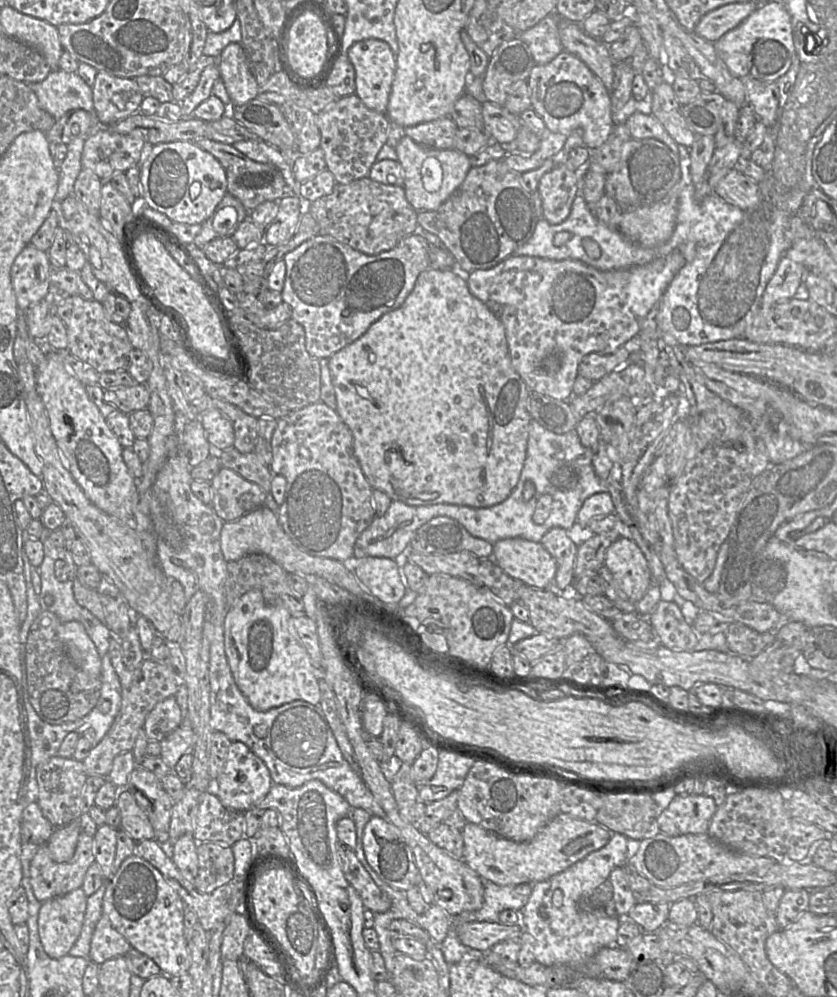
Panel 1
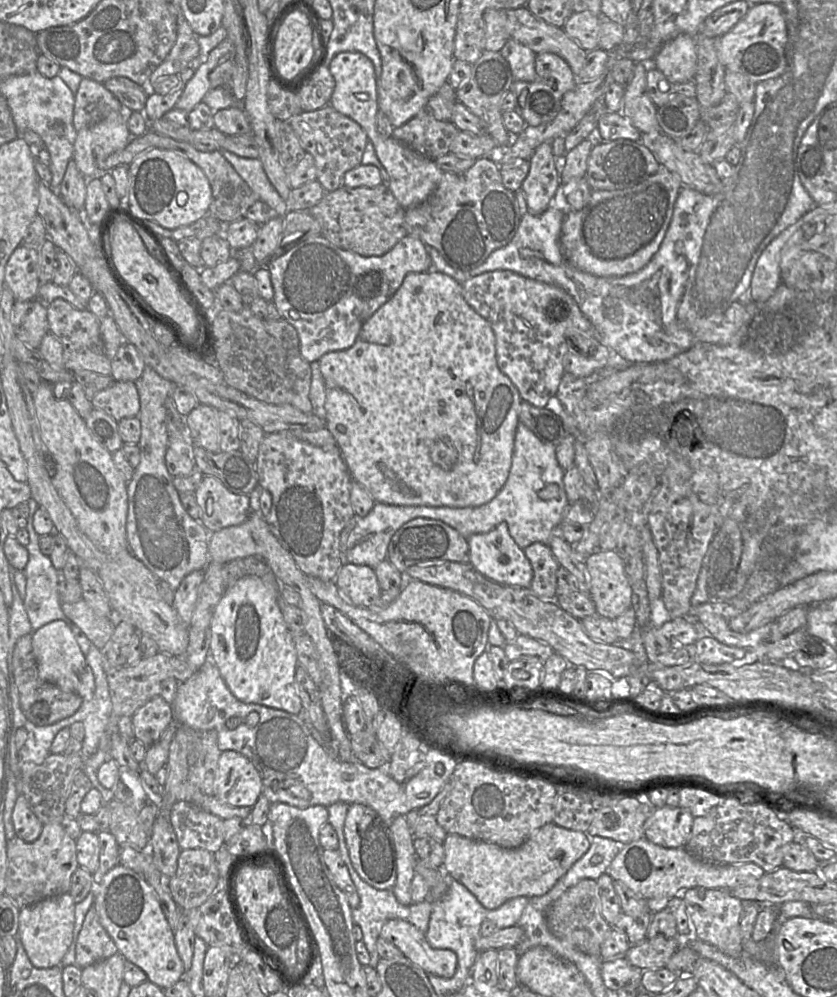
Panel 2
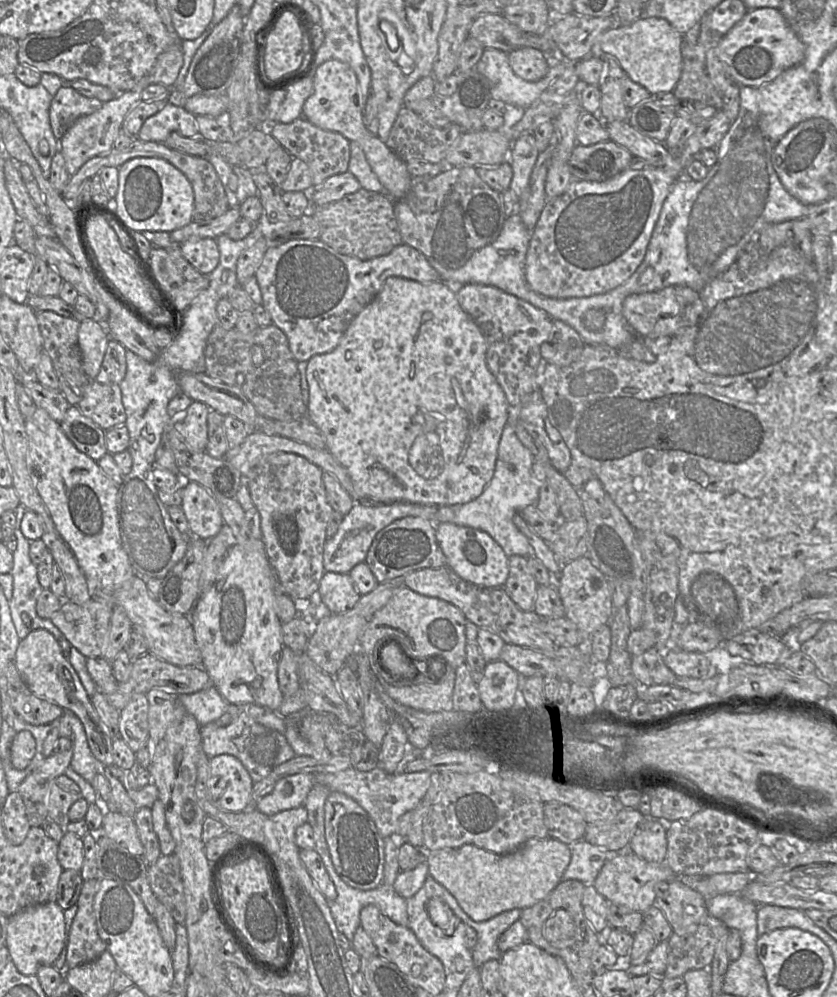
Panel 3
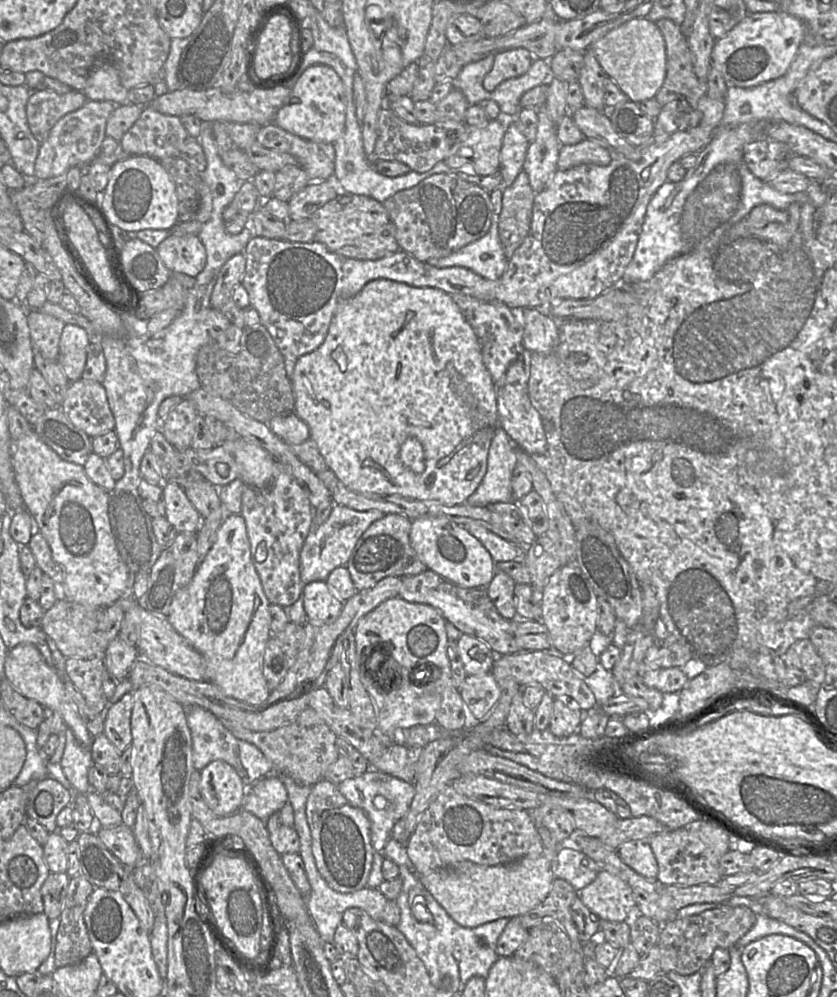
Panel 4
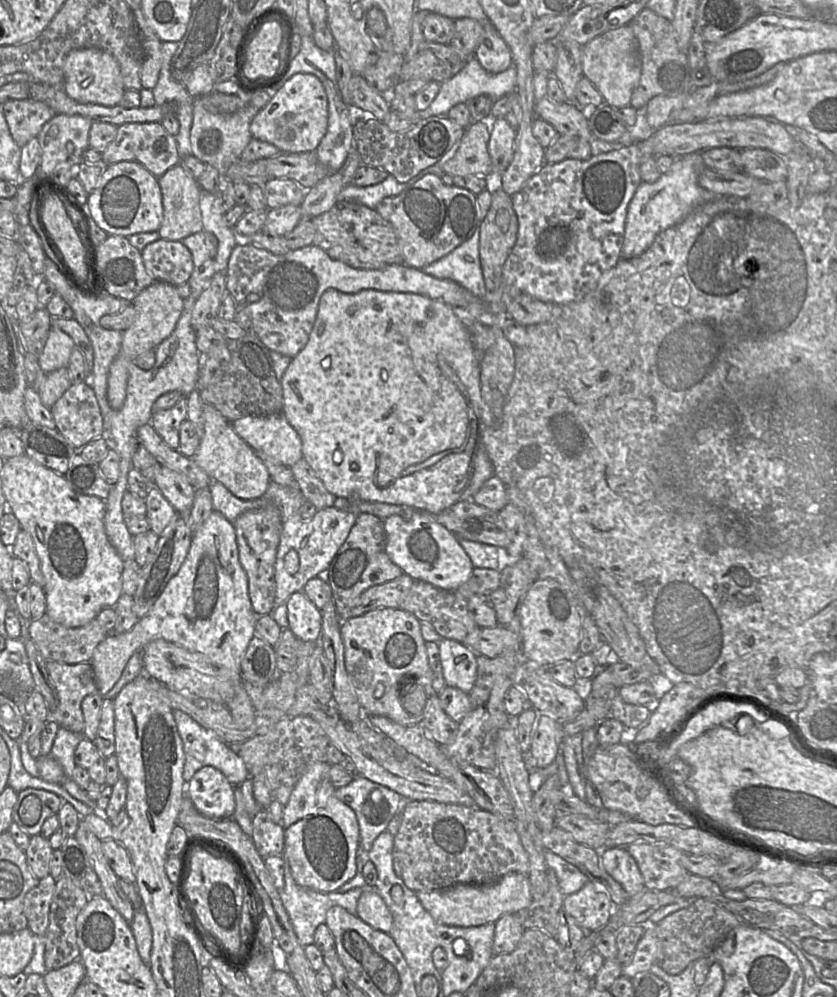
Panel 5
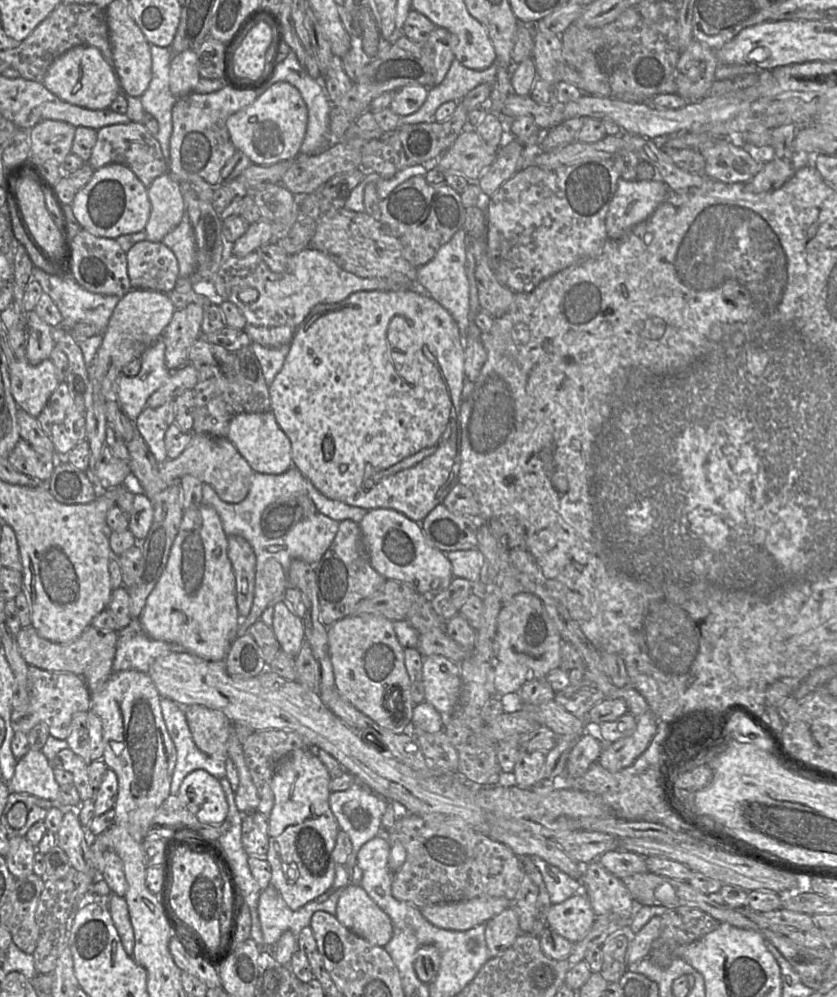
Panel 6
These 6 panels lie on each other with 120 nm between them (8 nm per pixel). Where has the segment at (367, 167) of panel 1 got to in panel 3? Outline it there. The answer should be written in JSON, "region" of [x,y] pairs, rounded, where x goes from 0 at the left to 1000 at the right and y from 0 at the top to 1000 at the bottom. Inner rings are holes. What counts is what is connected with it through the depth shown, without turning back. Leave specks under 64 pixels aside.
{"region":[[[362,117],[348,123],[326,124],[320,131],[350,158],[357,158],[367,164],[374,188],[382,187],[395,177],[416,171],[418,141],[404,132],[384,129]]]}

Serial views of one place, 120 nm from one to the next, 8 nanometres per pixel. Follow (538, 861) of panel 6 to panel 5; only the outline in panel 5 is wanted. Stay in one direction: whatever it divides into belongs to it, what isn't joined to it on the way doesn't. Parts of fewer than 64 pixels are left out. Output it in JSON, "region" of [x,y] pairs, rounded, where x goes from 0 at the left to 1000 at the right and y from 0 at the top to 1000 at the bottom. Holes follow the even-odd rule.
{"region":[[[654,853],[651,863],[655,871],[665,879],[669,893],[675,899],[692,894],[704,885],[697,875],[668,858]]]}

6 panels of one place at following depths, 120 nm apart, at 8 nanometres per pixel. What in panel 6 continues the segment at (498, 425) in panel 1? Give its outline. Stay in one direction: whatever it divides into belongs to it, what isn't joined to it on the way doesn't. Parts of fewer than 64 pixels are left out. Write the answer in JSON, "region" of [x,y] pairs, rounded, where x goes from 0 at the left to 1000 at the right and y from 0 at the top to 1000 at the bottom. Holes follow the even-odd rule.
{"region":[[[501,290],[429,292],[407,303],[378,306],[354,333],[341,364],[321,386],[324,413],[348,442],[350,467],[391,499],[419,508],[465,510],[503,524],[546,483],[548,473],[547,413],[554,385],[554,355],[547,328],[538,315]]]}

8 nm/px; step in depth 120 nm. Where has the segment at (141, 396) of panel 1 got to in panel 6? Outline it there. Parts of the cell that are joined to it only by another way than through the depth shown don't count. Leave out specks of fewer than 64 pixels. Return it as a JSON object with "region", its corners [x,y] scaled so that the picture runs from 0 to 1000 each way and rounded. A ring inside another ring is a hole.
{"region":[[[78,383],[66,390],[44,421],[73,457],[103,441],[103,409],[92,408]]]}

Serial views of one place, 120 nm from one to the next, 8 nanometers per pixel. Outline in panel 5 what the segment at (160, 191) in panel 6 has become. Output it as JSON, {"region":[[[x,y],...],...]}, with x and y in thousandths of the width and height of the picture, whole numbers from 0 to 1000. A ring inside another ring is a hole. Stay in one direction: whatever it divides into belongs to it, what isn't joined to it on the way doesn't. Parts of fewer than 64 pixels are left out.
{"region":[[[210,165],[191,177],[189,184],[192,190],[195,206],[195,221],[188,231],[191,240],[217,242],[220,239],[241,232],[243,223],[239,211],[241,190],[237,185],[237,181],[215,165]]]}

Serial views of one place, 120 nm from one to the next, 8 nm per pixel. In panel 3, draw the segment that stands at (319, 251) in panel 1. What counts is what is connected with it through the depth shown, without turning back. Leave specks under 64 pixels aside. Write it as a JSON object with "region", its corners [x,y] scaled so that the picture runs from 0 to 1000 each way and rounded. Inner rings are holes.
{"region":[[[381,240],[349,241],[323,248],[303,278],[312,291],[312,306],[324,316],[325,325],[343,337],[355,363],[400,350],[419,323],[446,302],[465,278],[501,284],[528,282],[511,260],[483,244],[461,256],[435,262],[406,255]]]}

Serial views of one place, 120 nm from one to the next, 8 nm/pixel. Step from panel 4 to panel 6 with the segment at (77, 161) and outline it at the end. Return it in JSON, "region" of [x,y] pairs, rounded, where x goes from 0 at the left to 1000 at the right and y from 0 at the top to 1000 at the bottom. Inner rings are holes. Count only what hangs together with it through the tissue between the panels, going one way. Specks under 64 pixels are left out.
{"region":[[[54,120],[33,133],[37,141],[37,163],[48,166],[55,162],[73,164],[85,154],[91,127],[80,122]]]}

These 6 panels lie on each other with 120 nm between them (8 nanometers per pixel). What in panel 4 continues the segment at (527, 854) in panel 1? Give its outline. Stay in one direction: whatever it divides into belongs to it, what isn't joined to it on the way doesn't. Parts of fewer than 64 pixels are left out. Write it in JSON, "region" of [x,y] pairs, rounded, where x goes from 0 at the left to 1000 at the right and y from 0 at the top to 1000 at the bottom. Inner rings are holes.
{"region":[[[649,858],[589,869],[556,864],[501,880],[507,891],[536,919],[556,931],[568,931],[597,921],[613,921],[632,915],[652,901],[664,881],[659,866]]]}

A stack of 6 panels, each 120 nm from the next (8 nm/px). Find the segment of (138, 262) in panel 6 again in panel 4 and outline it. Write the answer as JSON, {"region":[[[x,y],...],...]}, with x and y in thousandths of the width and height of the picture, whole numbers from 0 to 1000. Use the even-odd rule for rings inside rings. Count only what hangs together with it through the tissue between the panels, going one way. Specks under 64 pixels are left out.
{"region":[[[202,236],[186,252],[205,274],[234,278],[246,266],[246,250],[235,236]]]}

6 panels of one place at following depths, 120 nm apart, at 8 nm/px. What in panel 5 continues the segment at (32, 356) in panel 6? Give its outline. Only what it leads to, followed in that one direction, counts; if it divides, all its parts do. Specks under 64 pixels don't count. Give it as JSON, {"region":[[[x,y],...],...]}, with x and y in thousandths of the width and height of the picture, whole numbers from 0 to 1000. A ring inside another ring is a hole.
{"region":[[[62,329],[50,355],[45,358],[49,370],[63,373],[80,369],[86,352],[90,350],[87,340],[70,329]]]}

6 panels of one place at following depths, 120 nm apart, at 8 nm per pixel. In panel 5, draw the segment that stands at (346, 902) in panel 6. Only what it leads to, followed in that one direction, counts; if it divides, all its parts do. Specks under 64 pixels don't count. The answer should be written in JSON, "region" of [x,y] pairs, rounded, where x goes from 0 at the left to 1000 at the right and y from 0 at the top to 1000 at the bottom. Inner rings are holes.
{"region":[[[442,894],[432,895],[428,902],[425,918],[444,931],[465,936],[470,920],[454,898]]]}

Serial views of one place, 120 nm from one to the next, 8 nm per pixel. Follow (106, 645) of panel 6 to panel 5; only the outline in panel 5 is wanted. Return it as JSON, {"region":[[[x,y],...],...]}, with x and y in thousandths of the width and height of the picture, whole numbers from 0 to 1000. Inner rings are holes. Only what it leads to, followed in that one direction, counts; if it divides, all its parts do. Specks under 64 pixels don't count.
{"region":[[[55,615],[47,621],[38,622],[33,628],[35,640],[41,644],[45,656],[55,662],[79,666],[108,664],[115,649],[133,635],[114,620],[105,626],[92,630],[81,630],[63,623]]]}

